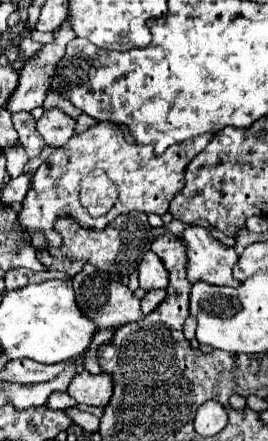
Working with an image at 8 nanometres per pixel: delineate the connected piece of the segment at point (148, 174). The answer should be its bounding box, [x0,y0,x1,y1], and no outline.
[18,123,214,248]

